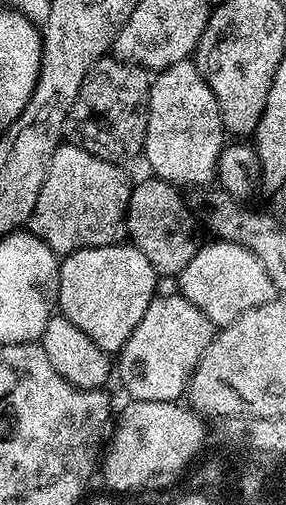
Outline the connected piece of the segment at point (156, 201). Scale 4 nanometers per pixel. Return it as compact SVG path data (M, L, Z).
M149 176L146 182L136 183L129 197L129 207L125 213L125 228L128 241L151 263L151 268L159 276L176 276L191 264L191 256L199 248L197 230L199 223L194 211L183 197L182 191L162 178Z

